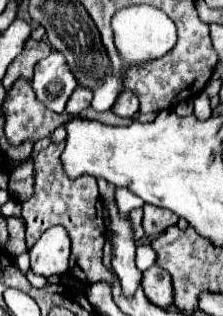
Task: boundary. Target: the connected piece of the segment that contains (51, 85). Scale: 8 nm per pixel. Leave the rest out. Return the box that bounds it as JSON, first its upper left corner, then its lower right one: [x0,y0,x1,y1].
[31,51,77,113]

